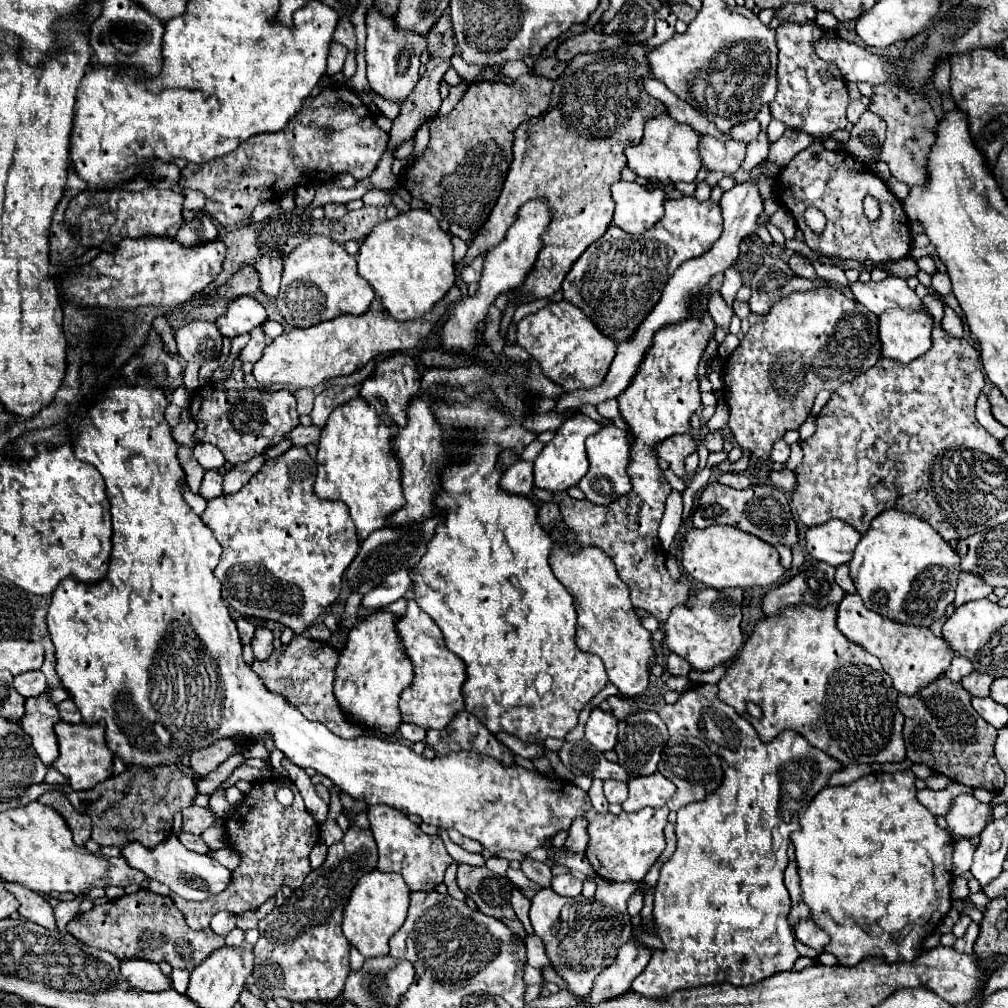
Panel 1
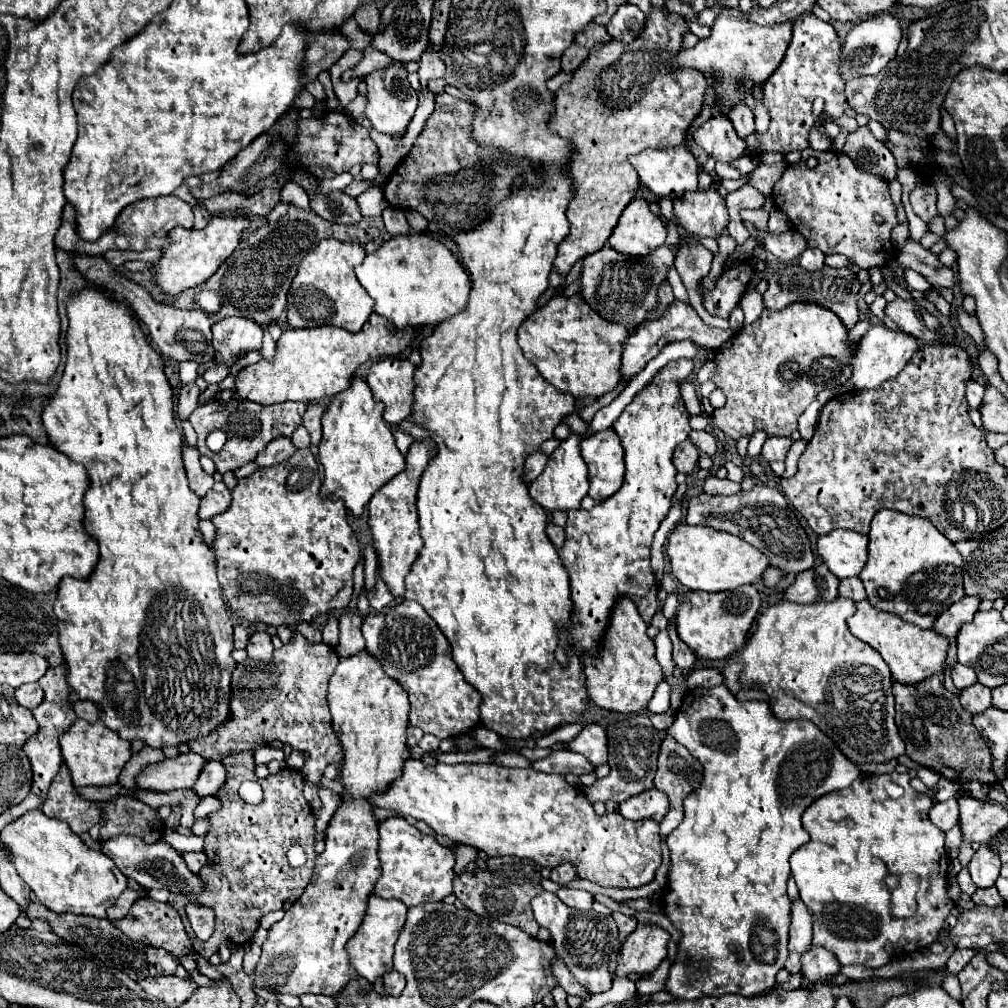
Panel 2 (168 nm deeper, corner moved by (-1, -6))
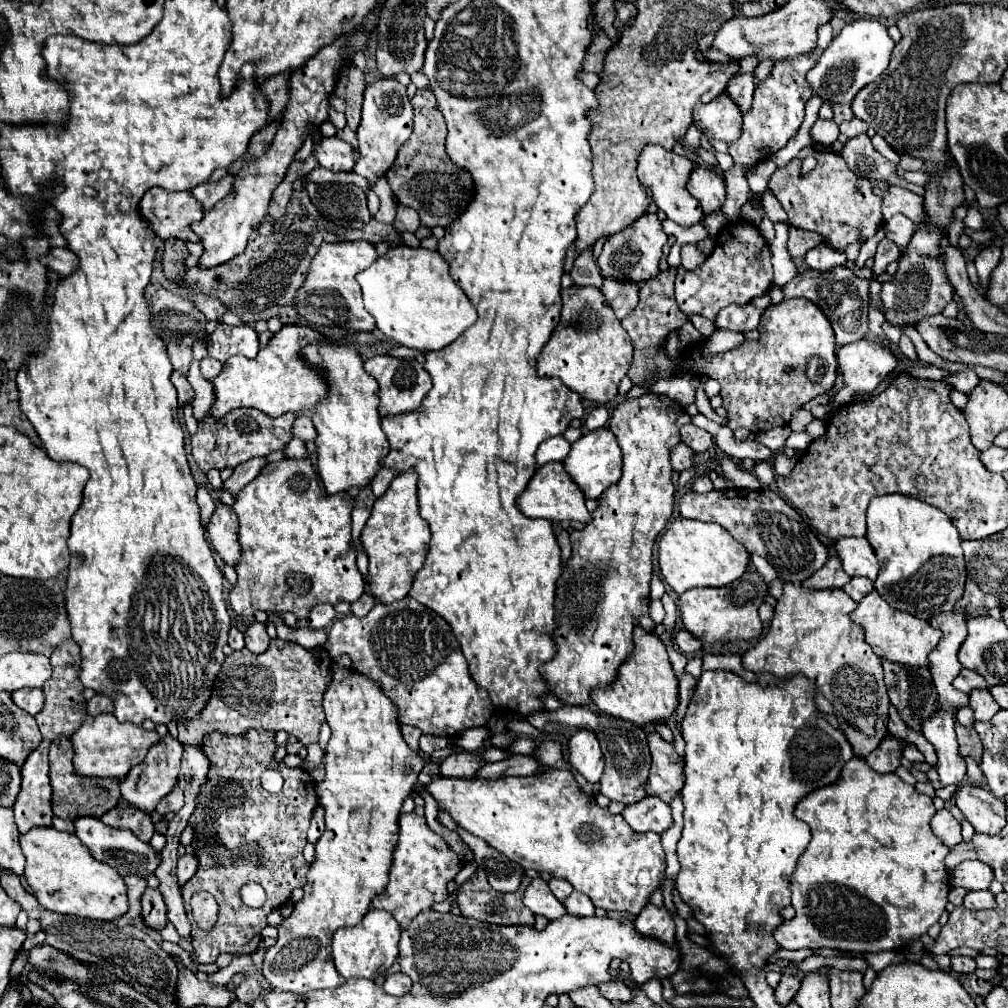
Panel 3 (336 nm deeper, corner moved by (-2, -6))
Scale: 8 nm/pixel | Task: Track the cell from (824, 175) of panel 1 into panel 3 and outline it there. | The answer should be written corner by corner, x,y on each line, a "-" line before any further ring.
810,146
800,150
798,156
814,156
818,162
816,168
804,174
802,158
794,158
786,166
778,168
768,182
768,188
786,210
788,222
796,228
820,234
826,246
842,252
848,244
858,240
866,242
868,238
876,236
882,222
882,202
884,194
888,192
888,184
880,180
858,178
836,152
818,152

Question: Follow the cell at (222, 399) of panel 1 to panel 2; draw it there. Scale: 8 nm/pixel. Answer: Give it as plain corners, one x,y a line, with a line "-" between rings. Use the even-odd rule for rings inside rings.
211,400
199,408
195,408
189,416
189,422
193,424
197,432
197,450
203,456
209,456
217,472
233,472
241,468
243,464
251,462
265,446
267,442
275,438
291,438
293,430
301,424
301,416
307,410
305,402
281,402
281,404
271,404
271,406
259,406
255,402
241,402
241,400
231,400
231,402
219,402
-
211,430
223,430
227,434
227,442
221,452
211,452
205,446
205,438

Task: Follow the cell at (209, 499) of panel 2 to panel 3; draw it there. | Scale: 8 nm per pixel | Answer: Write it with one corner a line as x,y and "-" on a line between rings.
218,502
206,526
206,532
210,536
214,550
230,566
234,566
240,560
240,546
236,542
236,526
238,526
236,512
230,506

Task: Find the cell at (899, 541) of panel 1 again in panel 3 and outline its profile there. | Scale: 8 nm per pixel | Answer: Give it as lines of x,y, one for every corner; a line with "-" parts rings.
890,494
890,496
878,496
868,506
868,532
866,538
872,544
878,562
880,562
880,574
874,582
876,592
896,610
914,614
922,620
930,620
936,612
950,612
958,600
964,594
964,582
966,582
966,564
964,554
960,548
960,536
952,520
938,508
908,498
902,494

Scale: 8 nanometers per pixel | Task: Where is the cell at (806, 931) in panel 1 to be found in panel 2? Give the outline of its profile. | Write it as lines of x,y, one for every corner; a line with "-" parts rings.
813,946
801,958
801,974
803,974
803,988
813,984
833,984
833,978
839,974
841,966
835,954
827,952
825,948

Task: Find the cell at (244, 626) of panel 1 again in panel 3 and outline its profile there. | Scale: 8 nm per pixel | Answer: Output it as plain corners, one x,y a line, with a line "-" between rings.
232,626
232,628
230,628
228,646
230,646
232,650
242,650
242,648
244,648
244,634
242,634
236,626

